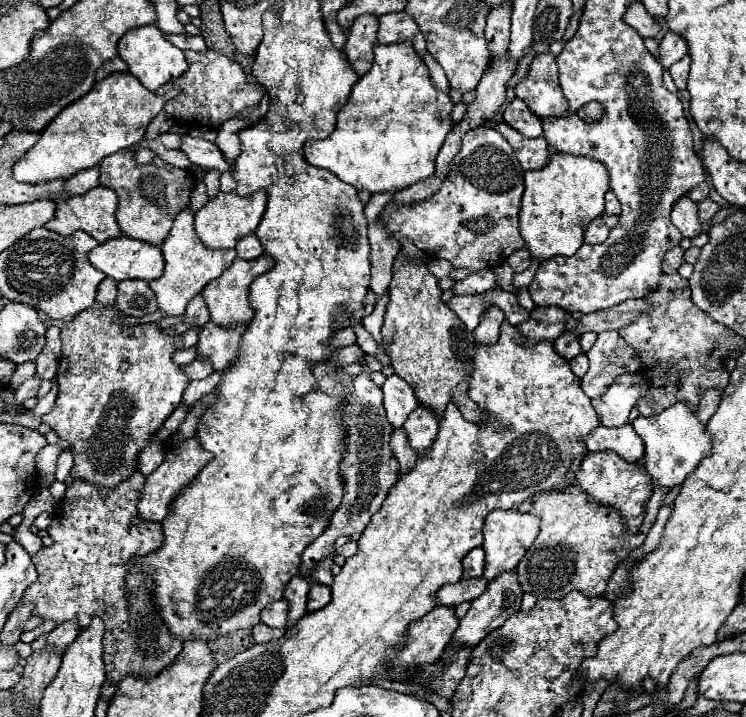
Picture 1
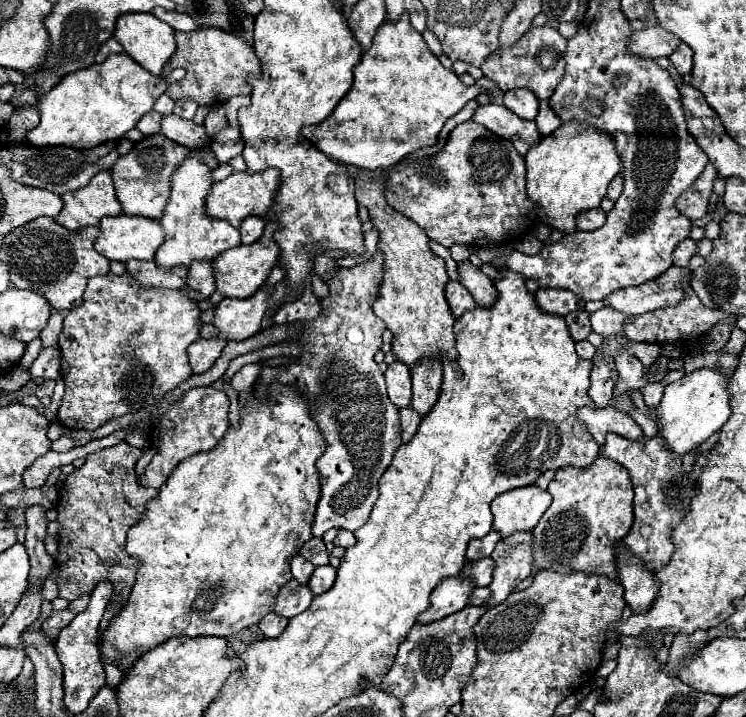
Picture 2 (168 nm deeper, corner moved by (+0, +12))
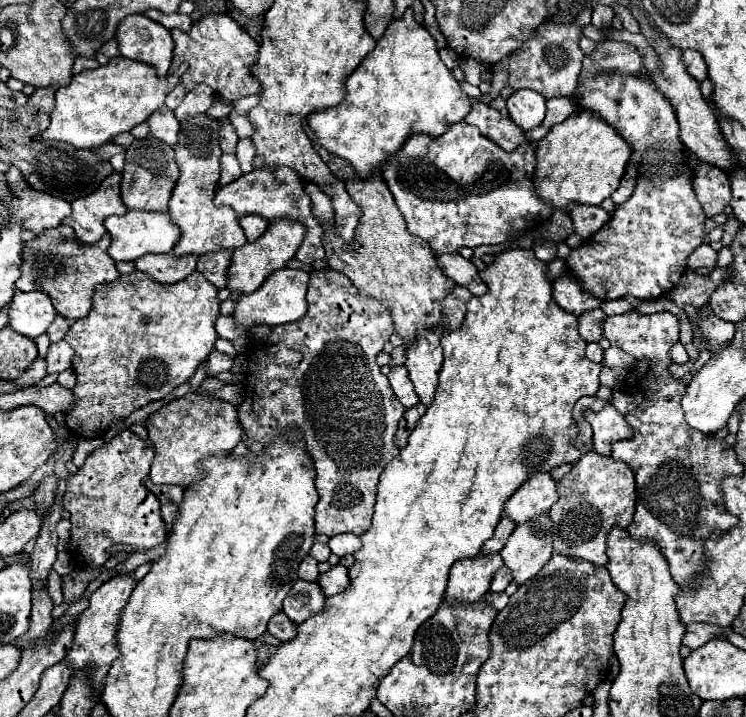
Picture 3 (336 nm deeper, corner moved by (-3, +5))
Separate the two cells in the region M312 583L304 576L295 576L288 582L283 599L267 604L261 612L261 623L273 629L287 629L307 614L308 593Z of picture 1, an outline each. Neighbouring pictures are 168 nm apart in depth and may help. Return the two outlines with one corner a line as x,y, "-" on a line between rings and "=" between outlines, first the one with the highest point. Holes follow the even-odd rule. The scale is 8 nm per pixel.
295,576
288,582
284,591
283,599
289,603
289,620
287,628
294,626
299,618
307,614
308,593
312,583
304,576
=
286,599
267,604
261,612
261,623
273,629
287,629
289,620
289,603

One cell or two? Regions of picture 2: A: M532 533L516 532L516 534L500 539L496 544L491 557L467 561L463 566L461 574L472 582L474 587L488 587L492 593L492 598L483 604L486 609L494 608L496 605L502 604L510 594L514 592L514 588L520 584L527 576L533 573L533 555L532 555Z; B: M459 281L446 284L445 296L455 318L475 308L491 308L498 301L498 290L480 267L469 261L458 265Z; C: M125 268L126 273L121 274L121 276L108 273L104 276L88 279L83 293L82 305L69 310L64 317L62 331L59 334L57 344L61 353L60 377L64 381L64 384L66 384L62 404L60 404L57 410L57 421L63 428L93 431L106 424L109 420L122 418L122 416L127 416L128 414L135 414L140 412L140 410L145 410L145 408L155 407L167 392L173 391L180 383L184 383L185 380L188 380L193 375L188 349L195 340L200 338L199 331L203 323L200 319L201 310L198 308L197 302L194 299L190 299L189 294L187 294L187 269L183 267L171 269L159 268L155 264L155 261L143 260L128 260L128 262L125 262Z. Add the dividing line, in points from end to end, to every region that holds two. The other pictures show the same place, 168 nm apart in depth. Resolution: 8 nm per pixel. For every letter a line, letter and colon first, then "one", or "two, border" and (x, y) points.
A: two, border (491, 557), (494, 566), (491, 580), (487, 586)
B: two, border (458, 281), (469, 291), (477, 306)
C: two, border (126, 274), (129, 274), (142, 287), (168, 289), (185, 287)

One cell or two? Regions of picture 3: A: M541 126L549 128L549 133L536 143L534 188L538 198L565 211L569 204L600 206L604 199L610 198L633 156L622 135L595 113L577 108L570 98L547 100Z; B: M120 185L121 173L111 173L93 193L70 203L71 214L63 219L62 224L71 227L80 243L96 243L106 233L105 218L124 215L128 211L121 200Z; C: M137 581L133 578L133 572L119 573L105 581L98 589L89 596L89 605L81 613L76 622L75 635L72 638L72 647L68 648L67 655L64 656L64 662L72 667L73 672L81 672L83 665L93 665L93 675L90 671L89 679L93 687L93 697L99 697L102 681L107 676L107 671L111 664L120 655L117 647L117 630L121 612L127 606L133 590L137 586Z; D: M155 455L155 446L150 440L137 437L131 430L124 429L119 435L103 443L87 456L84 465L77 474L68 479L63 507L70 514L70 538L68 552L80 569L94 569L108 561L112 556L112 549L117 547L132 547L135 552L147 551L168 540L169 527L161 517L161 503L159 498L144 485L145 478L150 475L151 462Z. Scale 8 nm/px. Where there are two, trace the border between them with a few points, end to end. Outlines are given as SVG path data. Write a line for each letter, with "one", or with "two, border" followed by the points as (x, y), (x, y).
A: two, border (577, 108), (563, 120), (549, 128)
B: one
C: one
D: one

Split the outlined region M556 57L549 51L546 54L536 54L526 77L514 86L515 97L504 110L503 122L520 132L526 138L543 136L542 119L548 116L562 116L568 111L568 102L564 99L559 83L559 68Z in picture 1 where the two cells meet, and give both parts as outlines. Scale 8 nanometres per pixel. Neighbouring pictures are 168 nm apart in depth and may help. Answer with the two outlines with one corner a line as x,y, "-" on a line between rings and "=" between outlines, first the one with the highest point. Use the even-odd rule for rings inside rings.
549,51
536,54
526,77
513,88
515,97
523,100
541,119
562,116
568,111
568,102
564,99
559,83
556,57
=
514,97
504,110
503,122
526,138
543,136
542,119
536,116
520,98

